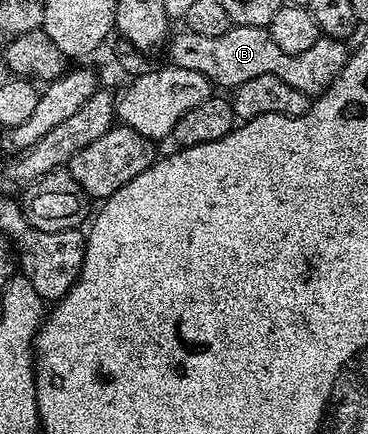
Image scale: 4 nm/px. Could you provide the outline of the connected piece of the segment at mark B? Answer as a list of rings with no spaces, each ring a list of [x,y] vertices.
[[[239,24],[231,26],[227,34],[219,34],[219,38],[206,38],[204,34],[195,34],[188,30],[170,35],[167,41],[169,48],[168,63],[174,68],[183,70],[199,70],[218,89],[232,90],[243,86],[243,82],[251,82],[251,78],[259,78],[259,74],[271,74],[275,78],[283,78],[287,86],[295,86],[295,90],[303,90],[311,98],[316,98],[327,91],[331,82],[343,70],[349,61],[350,53],[345,52],[346,45],[339,40],[322,38],[311,46],[311,50],[303,50],[303,54],[283,54],[279,46],[271,38],[268,27],[256,28]]]

